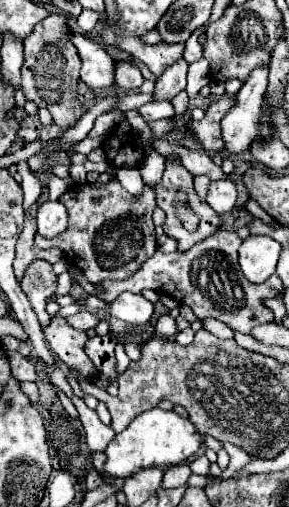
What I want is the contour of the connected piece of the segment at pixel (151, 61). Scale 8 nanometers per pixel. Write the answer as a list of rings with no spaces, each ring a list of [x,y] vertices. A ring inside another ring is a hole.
[[[117,33],[117,35],[119,35],[117,45],[125,53],[129,53],[129,55],[137,57],[139,61],[143,61],[147,65],[147,69],[157,79],[161,77],[161,71],[165,71],[165,67],[177,63],[177,59],[181,59],[181,53],[183,53],[181,43],[179,45],[163,45],[163,43],[145,45],[145,43],[139,41],[139,37],[129,37],[129,35],[121,35],[121,33]]]

